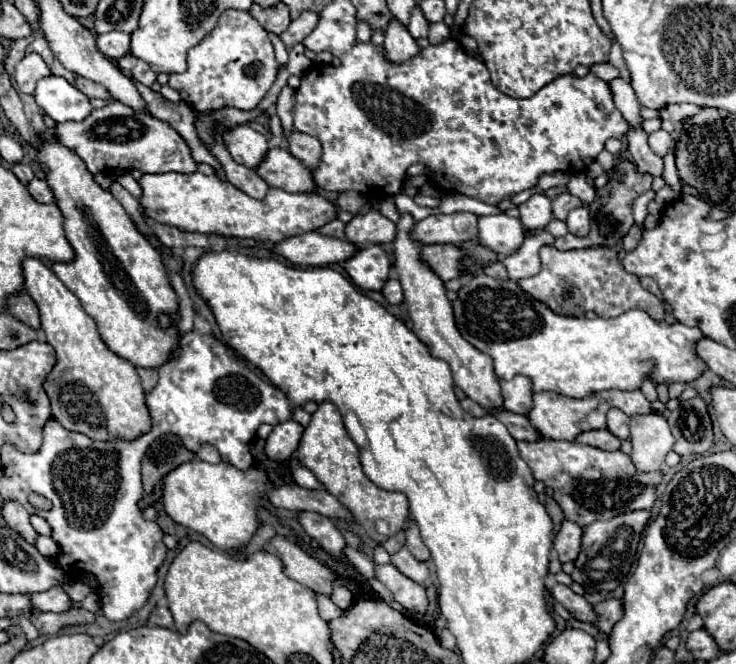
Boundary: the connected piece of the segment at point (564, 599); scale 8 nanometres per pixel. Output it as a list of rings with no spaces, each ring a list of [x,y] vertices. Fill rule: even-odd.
[[[555,584],[551,588],[551,594],[557,602],[561,602],[579,622],[597,622],[597,612],[595,608],[585,600],[585,596],[579,596],[575,594],[569,586],[563,586],[563,584]]]

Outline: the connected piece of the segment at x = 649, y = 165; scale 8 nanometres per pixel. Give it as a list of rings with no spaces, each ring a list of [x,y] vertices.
[[[631,128],[627,132],[627,142],[629,142],[629,152],[631,152],[633,162],[637,164],[639,172],[651,174],[651,176],[661,176],[663,160],[651,152],[651,148],[647,144],[647,132],[643,128]]]

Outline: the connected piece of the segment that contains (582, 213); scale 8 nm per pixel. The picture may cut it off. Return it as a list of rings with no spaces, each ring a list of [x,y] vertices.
[[[587,206],[583,208],[575,208],[569,212],[567,216],[567,226],[569,226],[569,232],[575,234],[575,236],[587,236],[589,232],[589,210]]]

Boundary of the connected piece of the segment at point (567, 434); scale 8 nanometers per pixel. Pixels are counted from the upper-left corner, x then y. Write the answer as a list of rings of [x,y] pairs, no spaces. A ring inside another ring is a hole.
[[[617,390],[595,392],[595,396],[585,396],[579,400],[557,394],[557,392],[541,392],[541,394],[535,394],[533,400],[535,400],[535,404],[533,404],[533,410],[529,412],[529,420],[541,432],[543,438],[551,438],[551,440],[575,440],[581,432],[605,430],[607,428],[605,414],[613,406],[617,406],[619,410],[623,410],[629,416],[651,412],[651,404],[641,394],[641,390],[635,390],[635,392],[617,392]]]

